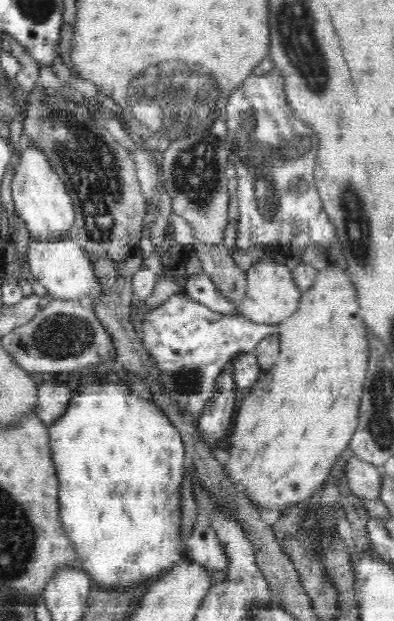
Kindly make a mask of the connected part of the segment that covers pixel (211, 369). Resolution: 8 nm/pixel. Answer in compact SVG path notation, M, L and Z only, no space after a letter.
M187 293L174 294L166 301L144 316L144 329L142 329L141 346L145 350L146 359L153 361L155 372L152 374L136 374L131 371L130 379L125 382L125 387L134 397L142 397L145 400L152 399L154 403L161 406L162 400L159 396L165 396L171 403L178 405L181 415L188 415L190 419L198 419L206 411L206 406L214 399L216 393L222 391L218 386L219 376L226 370L228 361L240 351L253 352L265 337L276 335L280 331L279 324L268 325L266 323L254 323L246 319L241 312L239 315L225 316L212 311L203 302L196 301Z

